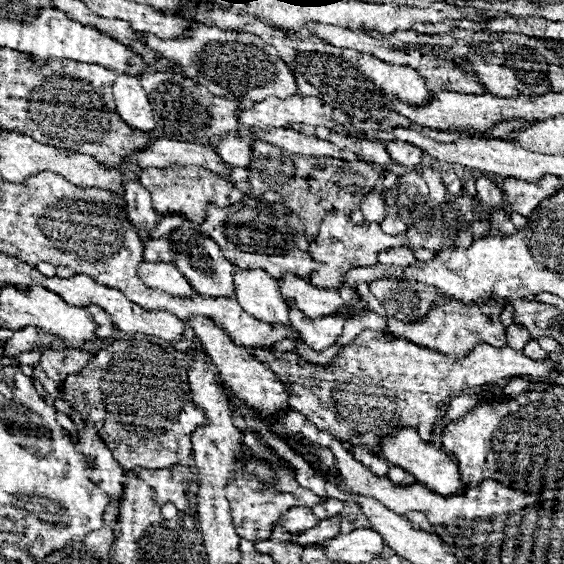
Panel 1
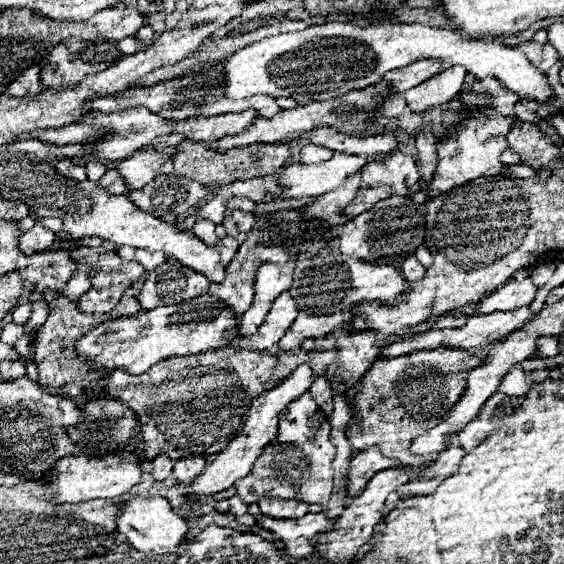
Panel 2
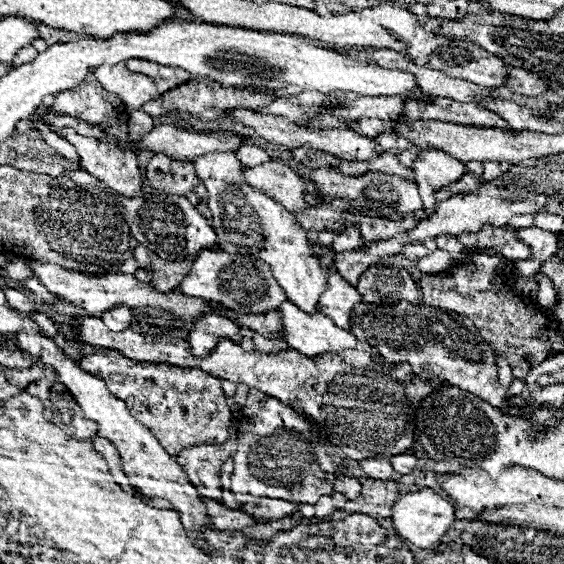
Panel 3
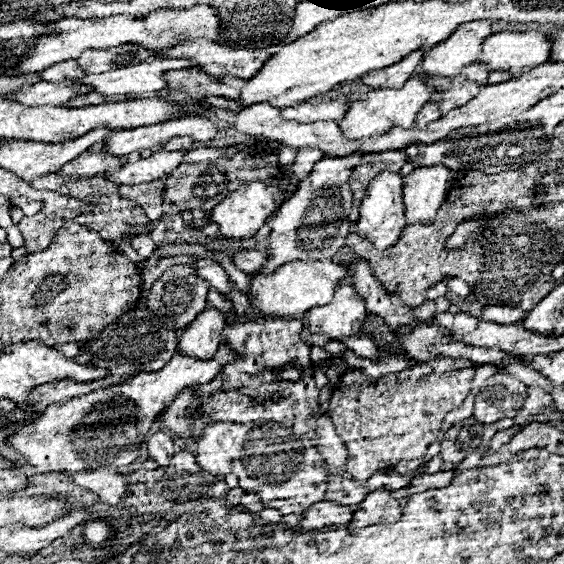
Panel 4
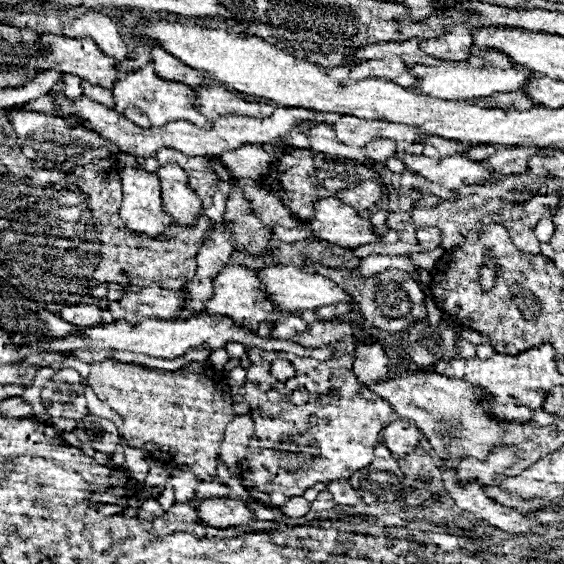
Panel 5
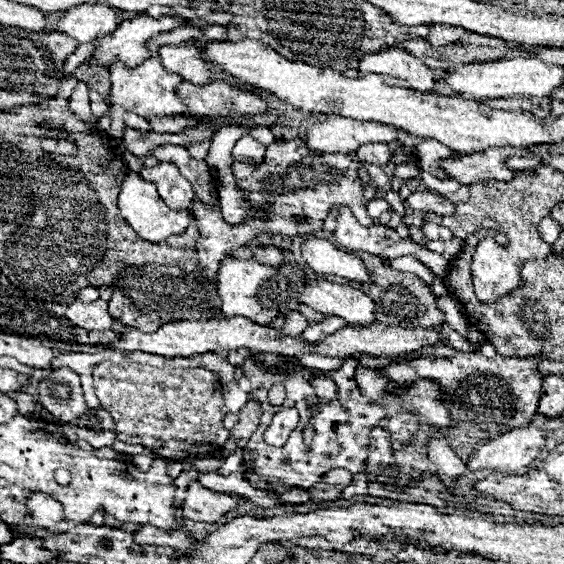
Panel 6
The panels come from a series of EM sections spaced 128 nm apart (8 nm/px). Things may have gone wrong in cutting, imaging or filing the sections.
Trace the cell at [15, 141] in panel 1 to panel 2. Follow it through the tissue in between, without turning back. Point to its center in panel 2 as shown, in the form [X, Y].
[474, 151]

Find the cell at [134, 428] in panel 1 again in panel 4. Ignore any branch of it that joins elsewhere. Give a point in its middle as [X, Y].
[381, 421]

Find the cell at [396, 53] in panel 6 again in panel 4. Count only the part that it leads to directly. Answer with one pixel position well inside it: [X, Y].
[193, 84]

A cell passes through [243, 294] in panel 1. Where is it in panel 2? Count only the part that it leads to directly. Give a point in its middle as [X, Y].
[281, 315]

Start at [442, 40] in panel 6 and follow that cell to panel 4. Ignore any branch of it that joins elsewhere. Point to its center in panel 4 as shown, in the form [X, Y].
[97, 62]

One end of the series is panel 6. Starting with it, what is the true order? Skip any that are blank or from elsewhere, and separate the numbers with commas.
6, 5, 4, 3, 2, 1

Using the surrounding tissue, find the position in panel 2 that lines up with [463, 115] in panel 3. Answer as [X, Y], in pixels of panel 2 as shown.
[100, 115]

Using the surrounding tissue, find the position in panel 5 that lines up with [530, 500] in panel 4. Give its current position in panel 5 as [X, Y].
[33, 500]

